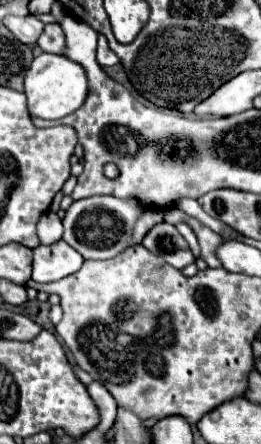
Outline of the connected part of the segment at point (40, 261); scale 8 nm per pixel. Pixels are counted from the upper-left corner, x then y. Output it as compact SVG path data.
M62 240L50 246L40 244L34 248L32 278L36 282L56 282L80 270L82 264L84 264L84 258Z

